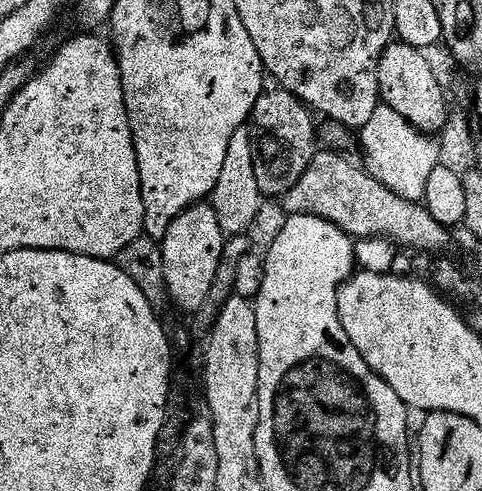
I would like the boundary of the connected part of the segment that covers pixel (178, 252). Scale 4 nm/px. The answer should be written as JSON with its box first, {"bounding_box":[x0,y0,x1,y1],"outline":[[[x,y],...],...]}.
{"bounding_box":[161,202,225,314],"outline":[[[200,202],[185,209],[171,223],[161,243],[170,303],[184,308],[187,314],[194,314],[205,298],[209,298],[209,290],[213,290],[213,278],[217,278],[217,266],[223,257],[225,237],[210,203]]]}

